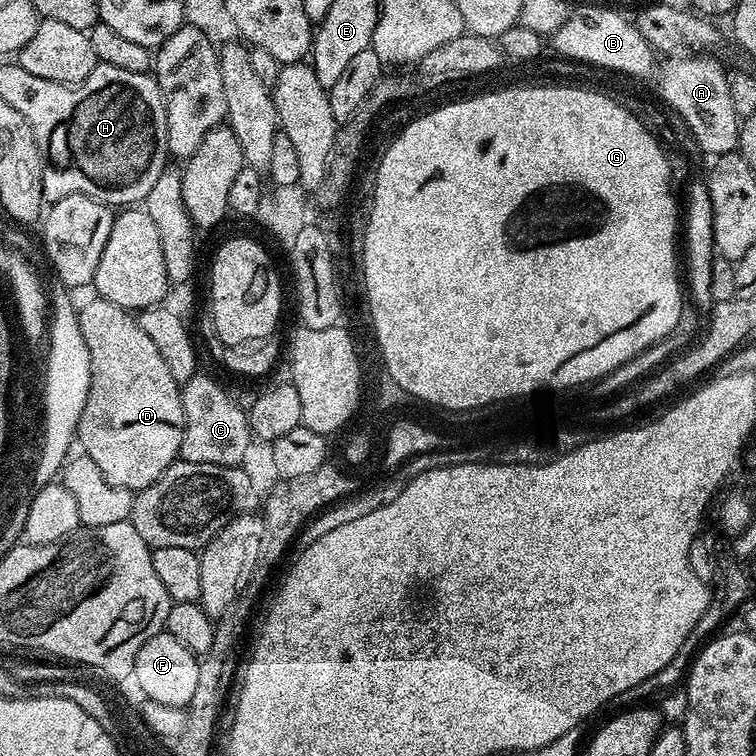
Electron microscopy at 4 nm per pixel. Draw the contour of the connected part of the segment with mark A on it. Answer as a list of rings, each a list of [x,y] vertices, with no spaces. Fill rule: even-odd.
[[[677,54],[671,58],[665,59],[663,61],[665,64],[658,68],[658,76],[660,72],[660,96],[665,100],[666,103],[669,104],[670,107],[673,108],[674,111],[677,112],[678,115],[684,119],[684,124],[688,127],[688,132],[690,135],[696,139],[696,144],[701,148],[704,152],[709,152],[709,157],[715,158],[718,156],[725,156],[728,152],[737,151],[739,142],[740,142],[740,126],[742,120],[740,117],[736,116],[734,112],[733,99],[730,98],[730,86],[729,86],[729,73],[724,73],[724,68],[719,64],[718,61],[712,57],[712,54]]]

